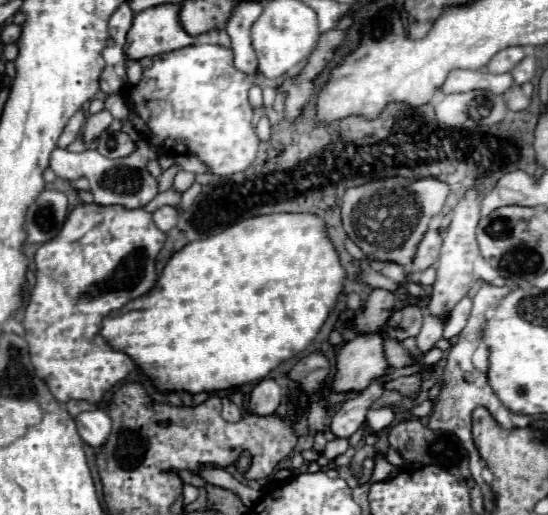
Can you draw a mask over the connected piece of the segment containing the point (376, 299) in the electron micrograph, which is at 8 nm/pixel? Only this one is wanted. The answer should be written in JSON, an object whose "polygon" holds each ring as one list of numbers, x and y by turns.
{"polygon":[[376,288,368,296,364,310,360,314,356,314,356,318,354,318,356,328,360,332,378,332,386,324,388,316,392,314,392,304,394,304,394,294,388,290]]}

